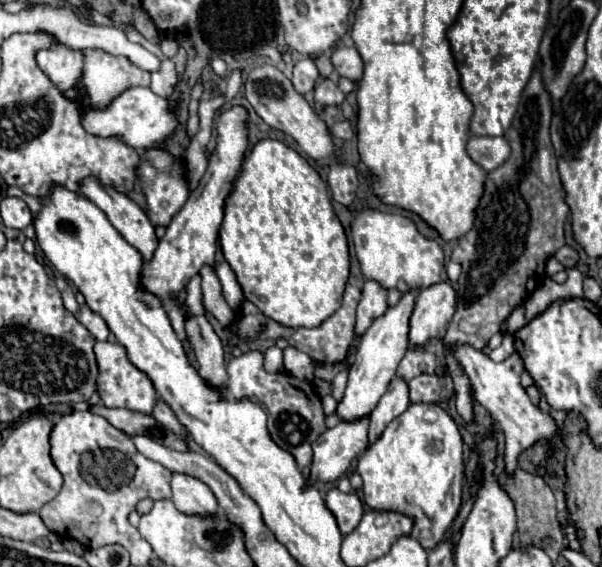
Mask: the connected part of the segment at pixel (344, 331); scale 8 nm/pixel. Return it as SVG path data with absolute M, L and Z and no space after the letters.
M347 286L345 294L343 294L341 308L335 312L335 316L331 316L329 320L325 320L317 328L311 328L311 330L309 328L299 328L299 330L295 330L295 334L287 340L289 346L305 352L317 364L325 364L325 362L337 364L337 362L343 362L347 358L347 350L349 350L353 334L355 334L355 308L357 308L359 298L361 298L361 290L355 288L355 286Z

